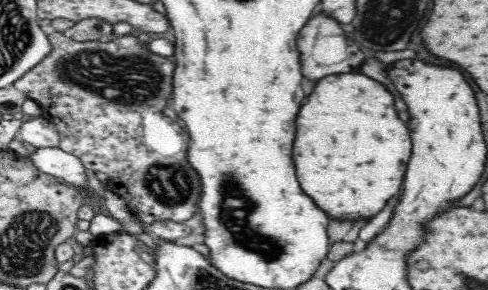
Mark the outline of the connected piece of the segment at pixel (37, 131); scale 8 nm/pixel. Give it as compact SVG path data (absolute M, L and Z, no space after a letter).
M42 118L22 122L16 135L37 149L58 148L60 144L58 129L52 122Z

